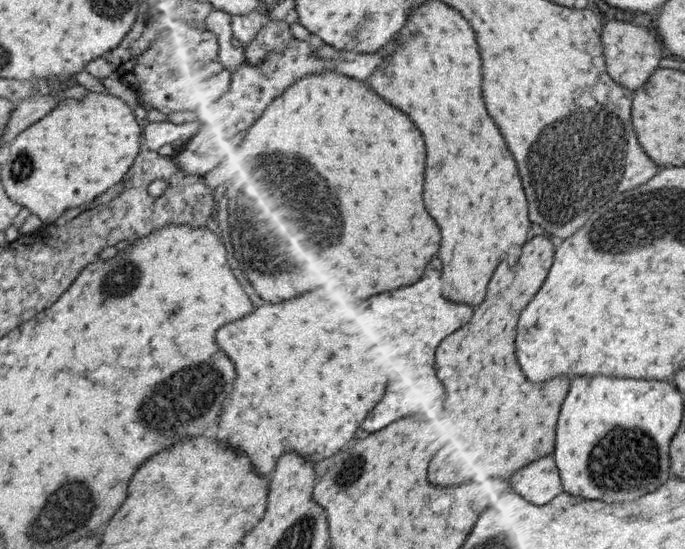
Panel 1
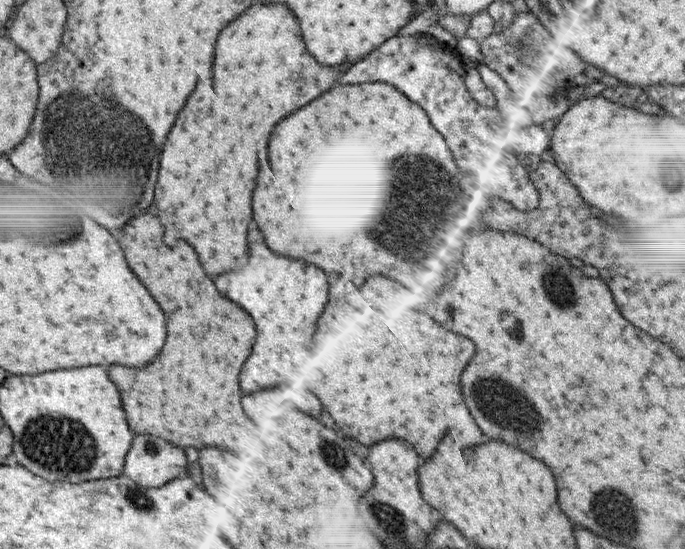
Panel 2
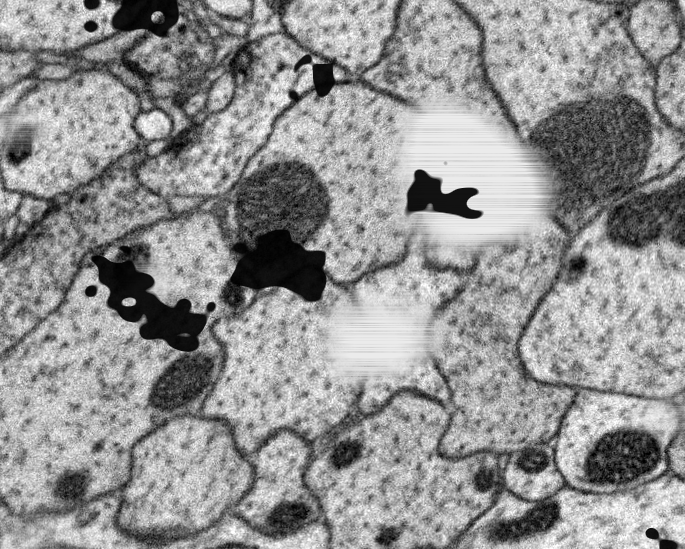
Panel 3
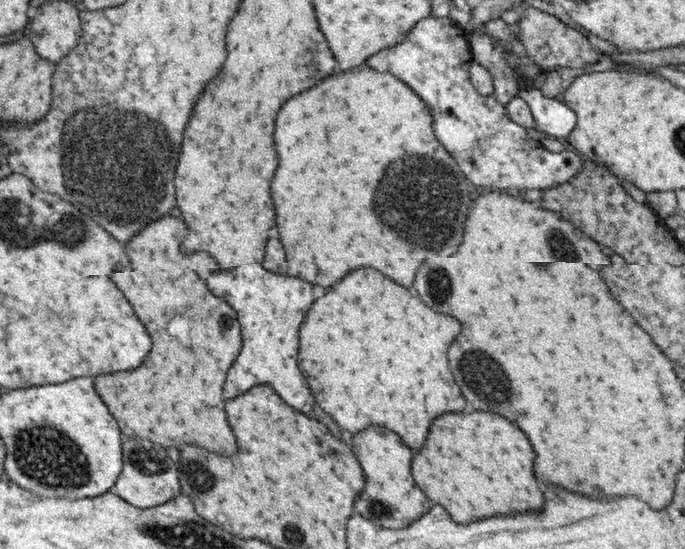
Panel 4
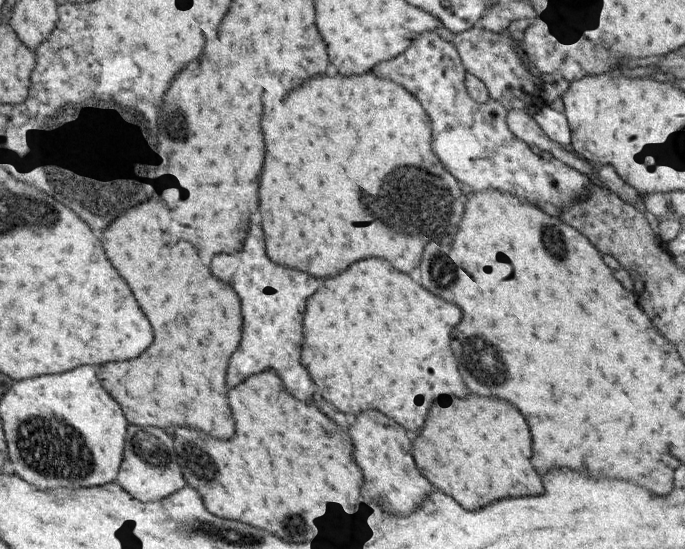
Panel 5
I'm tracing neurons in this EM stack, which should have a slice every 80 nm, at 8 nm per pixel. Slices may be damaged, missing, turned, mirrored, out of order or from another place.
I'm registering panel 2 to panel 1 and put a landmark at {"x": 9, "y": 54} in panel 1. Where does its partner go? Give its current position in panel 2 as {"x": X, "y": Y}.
{"x": 684, "y": 68}

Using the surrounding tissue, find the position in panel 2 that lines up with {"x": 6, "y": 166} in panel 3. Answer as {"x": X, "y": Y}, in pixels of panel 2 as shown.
{"x": 684, "y": 187}

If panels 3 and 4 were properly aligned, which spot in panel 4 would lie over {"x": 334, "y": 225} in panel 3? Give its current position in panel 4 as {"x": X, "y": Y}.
{"x": 359, "y": 226}

